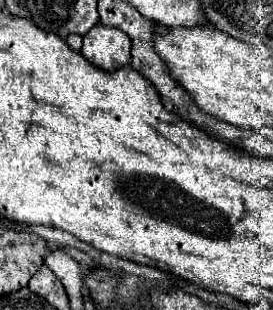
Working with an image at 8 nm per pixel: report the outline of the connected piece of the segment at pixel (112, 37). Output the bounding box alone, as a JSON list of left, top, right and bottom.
[80,24,130,70]

